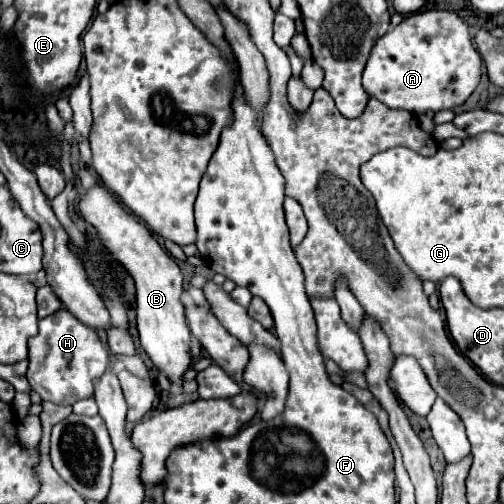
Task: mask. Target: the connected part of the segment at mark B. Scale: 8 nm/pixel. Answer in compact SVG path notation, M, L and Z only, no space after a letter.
M98 184L90 188L80 202L80 214L98 230L108 254L134 276L138 332L142 348L150 356L152 364L170 378L170 382L182 384L184 372L192 364L192 356L190 328L186 324L184 304L180 302L184 290L180 268L176 266L172 256L156 242L150 230L144 224L140 224L134 216L130 216L106 188Z

